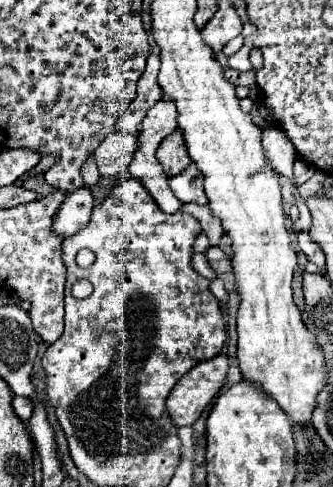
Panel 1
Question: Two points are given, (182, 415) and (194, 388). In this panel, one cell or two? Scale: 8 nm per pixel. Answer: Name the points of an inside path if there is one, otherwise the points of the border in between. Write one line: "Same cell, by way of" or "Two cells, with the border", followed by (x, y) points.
Same cell, by way of (183, 401)

